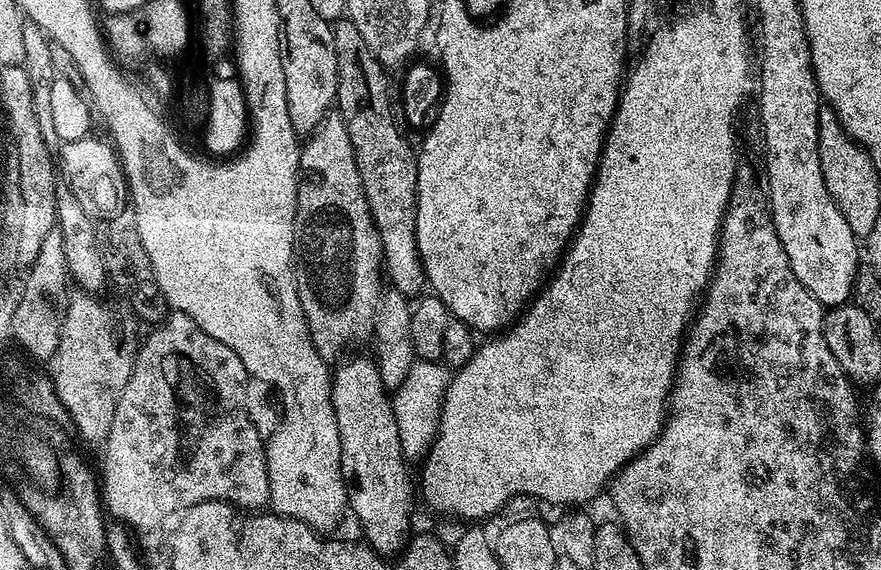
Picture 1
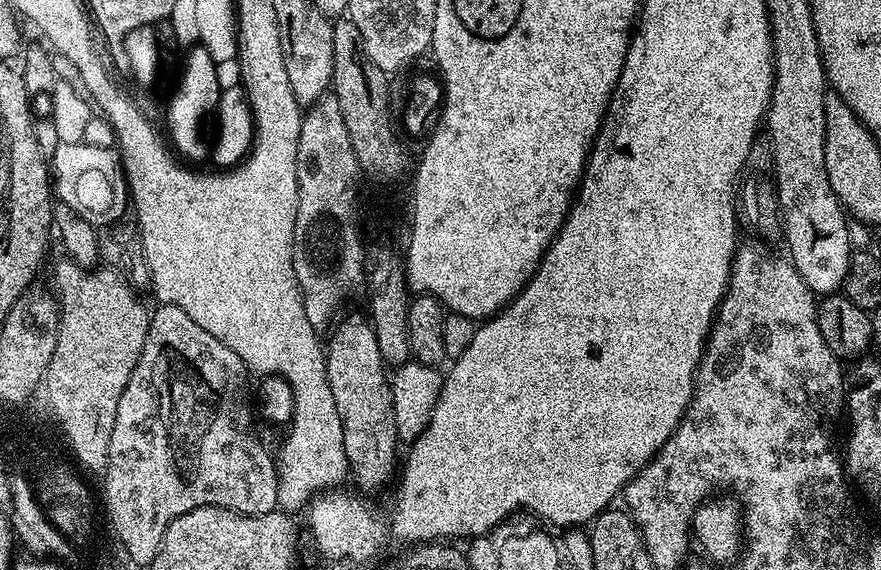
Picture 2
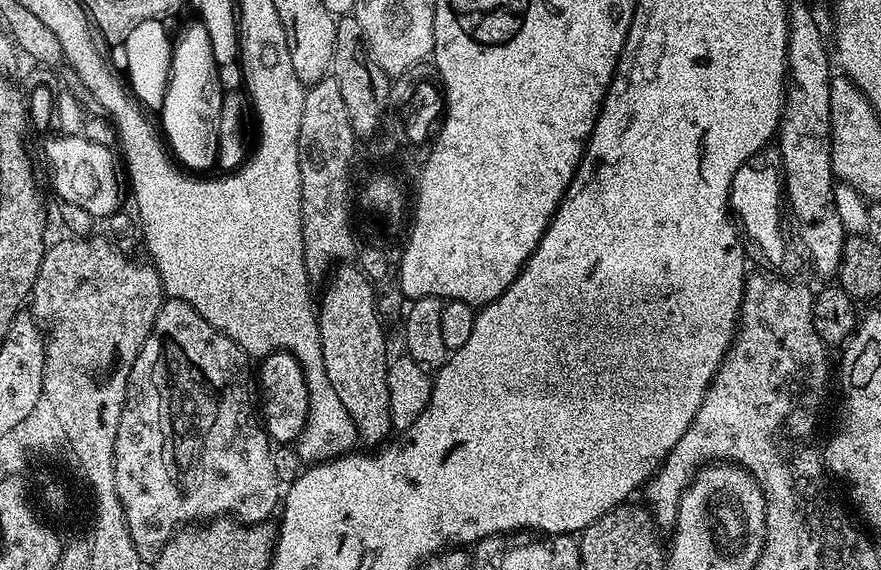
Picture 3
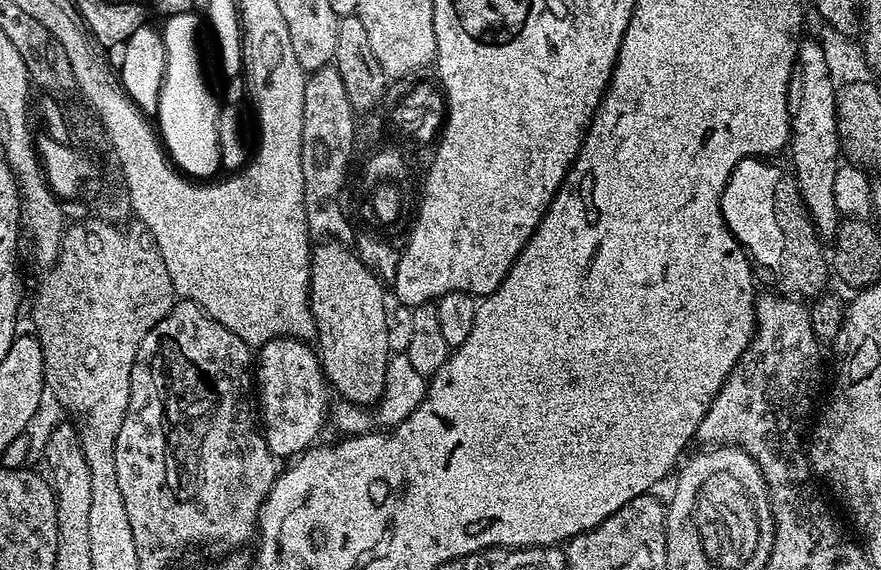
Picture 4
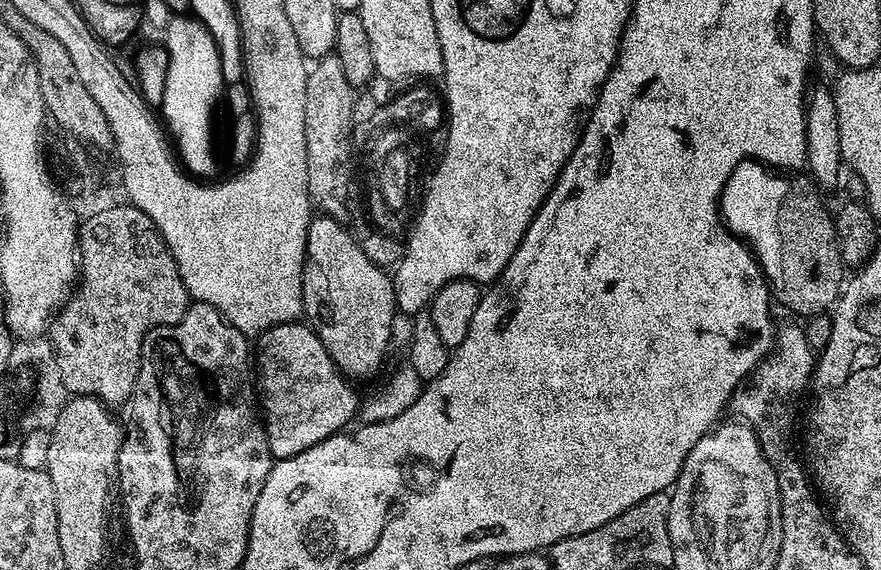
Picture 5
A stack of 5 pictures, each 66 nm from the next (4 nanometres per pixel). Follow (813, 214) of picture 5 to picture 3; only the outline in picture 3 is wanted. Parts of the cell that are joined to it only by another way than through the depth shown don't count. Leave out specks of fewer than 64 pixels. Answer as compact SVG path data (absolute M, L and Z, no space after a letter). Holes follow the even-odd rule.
M756 162L743 164L738 170L738 174L734 174L728 203L731 215L738 221L743 235L747 239L749 236L760 247L761 254L770 263L782 263L788 256L788 236L784 233L783 222L780 221L780 207L783 209L786 204L784 178L781 169L779 167L759 168Z

